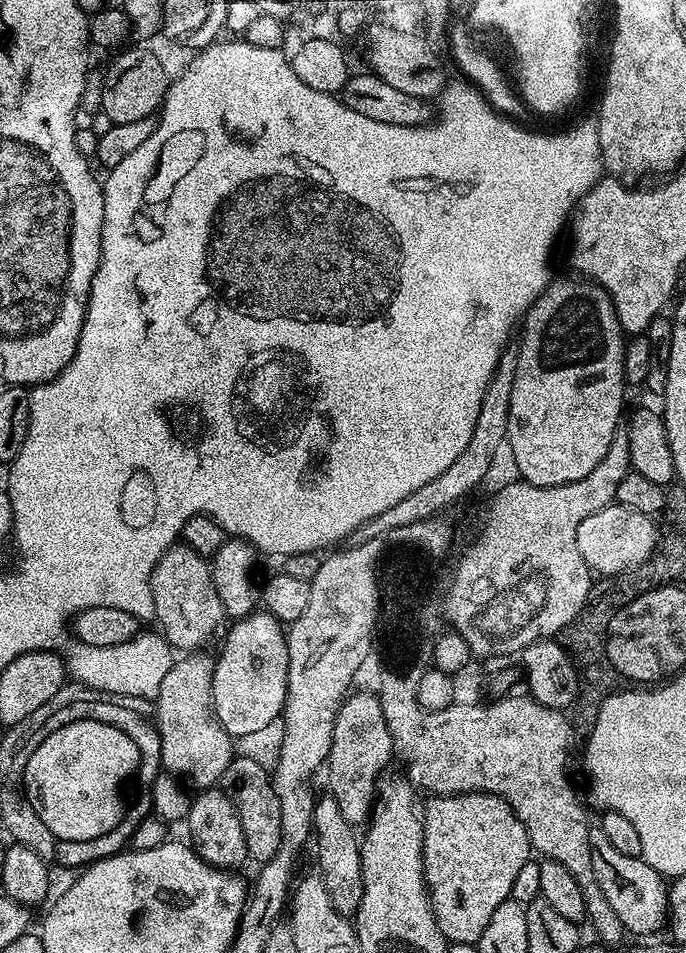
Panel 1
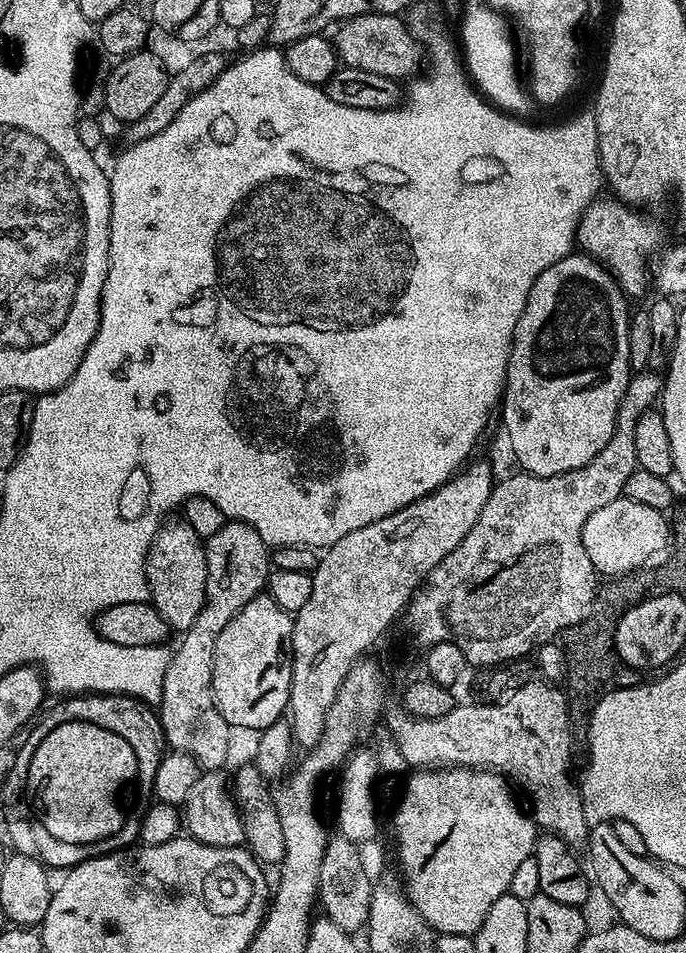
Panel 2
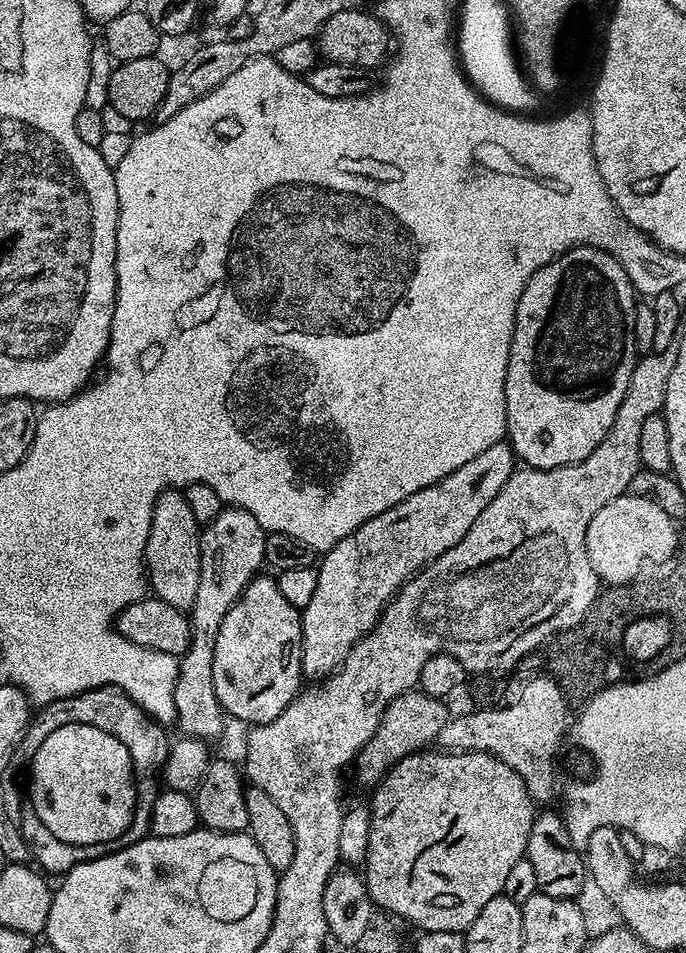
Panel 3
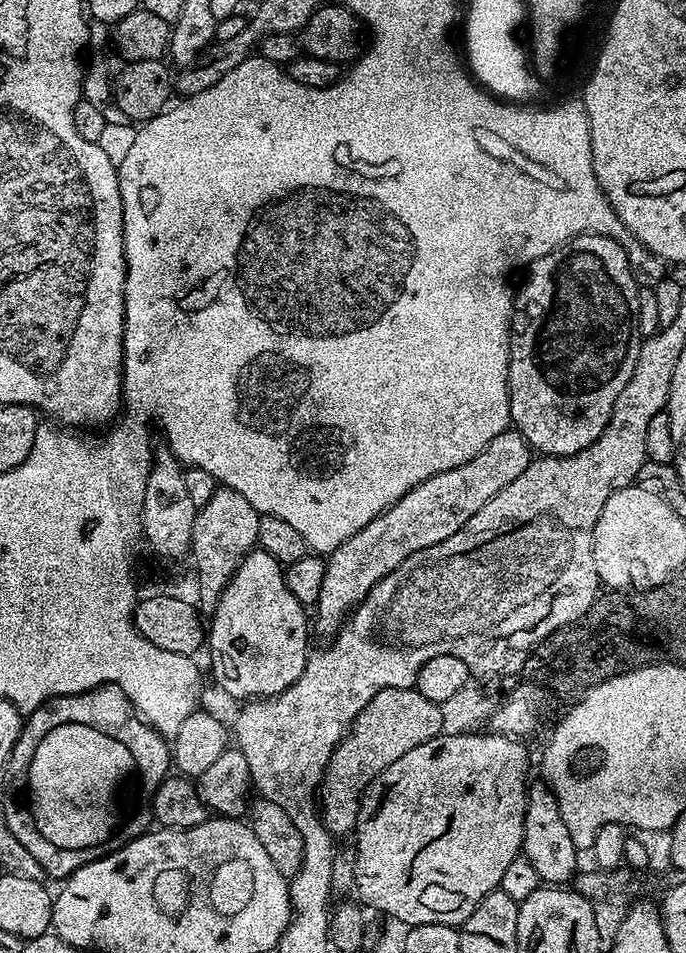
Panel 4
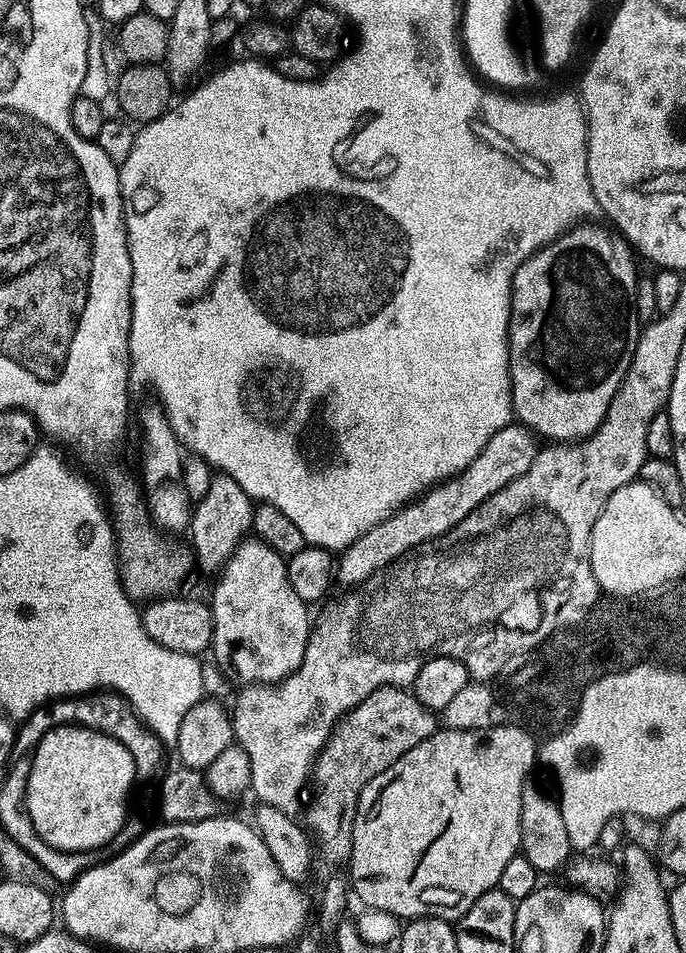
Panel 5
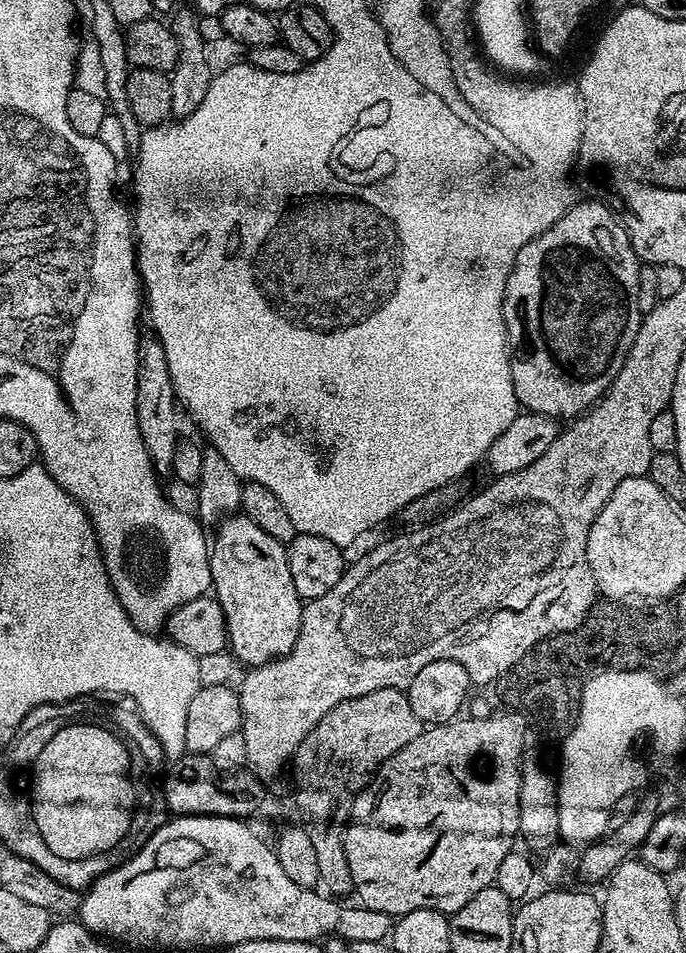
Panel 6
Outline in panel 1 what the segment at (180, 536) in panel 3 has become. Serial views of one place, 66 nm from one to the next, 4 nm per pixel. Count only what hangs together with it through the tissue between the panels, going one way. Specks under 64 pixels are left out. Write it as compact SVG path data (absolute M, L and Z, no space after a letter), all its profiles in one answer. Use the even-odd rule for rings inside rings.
M177 542L162 554L151 578L152 597L156 611L155 623L160 623L164 636L180 650L200 650L204 643L219 630L225 627L226 613L222 598L214 586L212 565L205 557L200 556L189 544Z

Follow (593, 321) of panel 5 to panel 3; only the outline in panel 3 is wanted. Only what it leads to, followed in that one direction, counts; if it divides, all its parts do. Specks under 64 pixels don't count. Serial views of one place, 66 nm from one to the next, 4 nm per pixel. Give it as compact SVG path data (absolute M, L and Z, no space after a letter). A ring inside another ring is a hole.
M577 246L568 252L563 252L546 266L539 268L526 282L522 290L522 298L518 298L516 307L516 321L510 342L510 354L506 366L506 433L507 443L512 445L512 451L529 468L561 468L582 462L606 438L610 426L614 426L618 406L622 406L622 398L630 386L632 371L636 368L638 353L634 342L634 310L638 303L636 291L632 289L630 278L623 266L603 248L591 246Z

